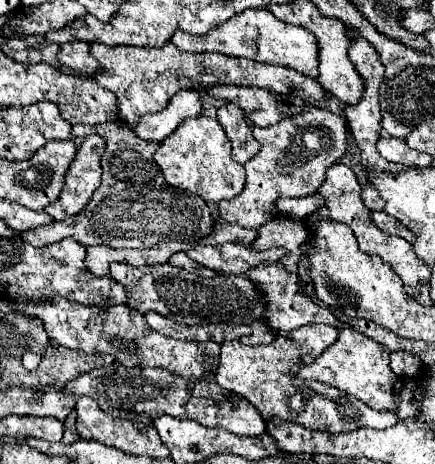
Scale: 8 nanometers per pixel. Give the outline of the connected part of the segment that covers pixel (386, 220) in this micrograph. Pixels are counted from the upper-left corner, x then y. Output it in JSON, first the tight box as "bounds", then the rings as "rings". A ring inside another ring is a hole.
{"bounds":[372,211,416,243],"rings":[[[372,211],[372,221],[376,223],[376,227],[380,227],[382,231],[388,231],[392,235],[398,235],[398,237],[404,237],[406,241],[414,243],[416,237],[412,235],[412,231],[408,231],[400,221],[392,219],[390,215],[384,215],[384,211]]]}

